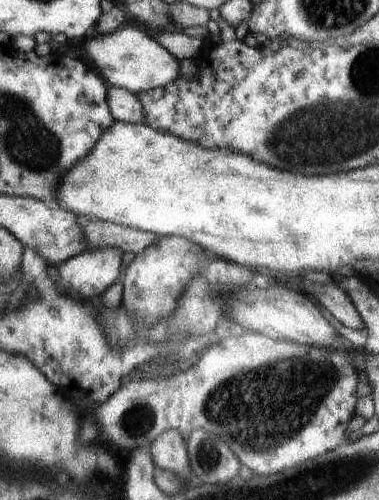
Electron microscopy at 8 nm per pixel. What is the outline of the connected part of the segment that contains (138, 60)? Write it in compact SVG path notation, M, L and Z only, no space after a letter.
M134 27L117 29L111 34L100 35L93 32L91 38L89 37L78 49L80 51L79 57L75 57L67 46L69 45L62 43L57 48L64 55L82 60L96 68L108 85L126 88L135 94L168 85L180 76L179 59L166 51L157 41L154 41L147 31L140 31Z

